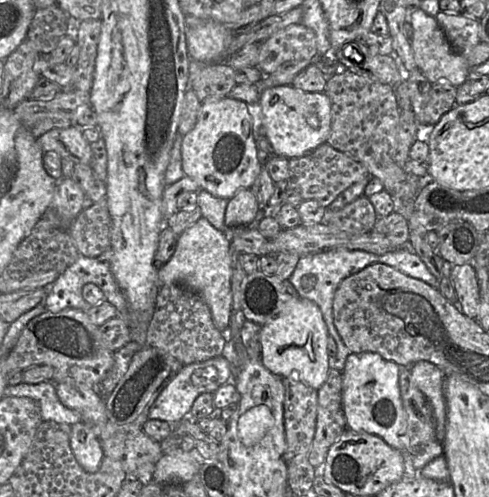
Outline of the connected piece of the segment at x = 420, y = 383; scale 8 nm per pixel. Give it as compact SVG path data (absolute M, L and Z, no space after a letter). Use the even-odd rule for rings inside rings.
M427 361L413 364L410 370L416 387L425 395L432 406L436 437L443 444L447 414L444 396L445 374L435 364Z

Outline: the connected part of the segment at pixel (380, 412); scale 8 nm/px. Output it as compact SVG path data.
M351 353L341 372L341 402L347 428L353 432L376 435L389 446L399 450L403 455L404 477L415 478L420 470L414 467L411 457L404 452L403 444L400 441L400 436L406 430L406 414L399 387L400 369L401 367L395 362L385 360L375 353Z

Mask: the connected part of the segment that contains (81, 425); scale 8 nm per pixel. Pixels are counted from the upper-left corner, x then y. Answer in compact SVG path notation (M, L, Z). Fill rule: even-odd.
M83 421L71 425L70 447L83 470L88 473L98 471L104 453L94 430Z

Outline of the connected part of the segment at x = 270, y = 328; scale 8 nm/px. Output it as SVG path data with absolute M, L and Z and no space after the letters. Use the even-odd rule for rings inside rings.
M301 297L288 301L274 319L261 326L259 337L261 362L271 373L297 379L316 391L325 383L331 369L327 353L329 333L314 302Z

